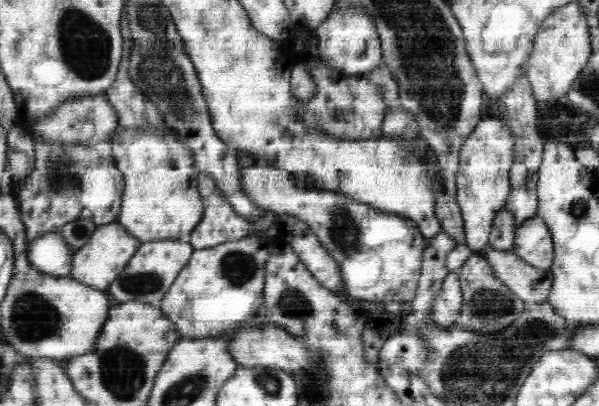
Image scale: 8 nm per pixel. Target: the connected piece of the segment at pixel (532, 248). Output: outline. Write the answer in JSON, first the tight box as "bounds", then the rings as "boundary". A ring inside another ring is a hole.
{"bounds":[511,216,555,269],"boundary":[[[537,216],[523,222],[516,230],[511,251],[533,267],[549,269],[555,255],[550,230]]]}

